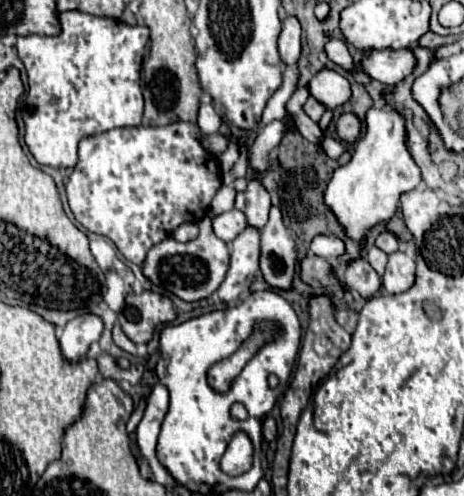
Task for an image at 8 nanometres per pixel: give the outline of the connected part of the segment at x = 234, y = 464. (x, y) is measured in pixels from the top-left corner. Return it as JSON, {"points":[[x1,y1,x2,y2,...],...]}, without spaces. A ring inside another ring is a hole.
{"points":[[237,432,237,436,233,436,233,440,227,444,227,450,219,466,225,474,239,476,251,468,251,460,253,460,253,444,243,432]]}

